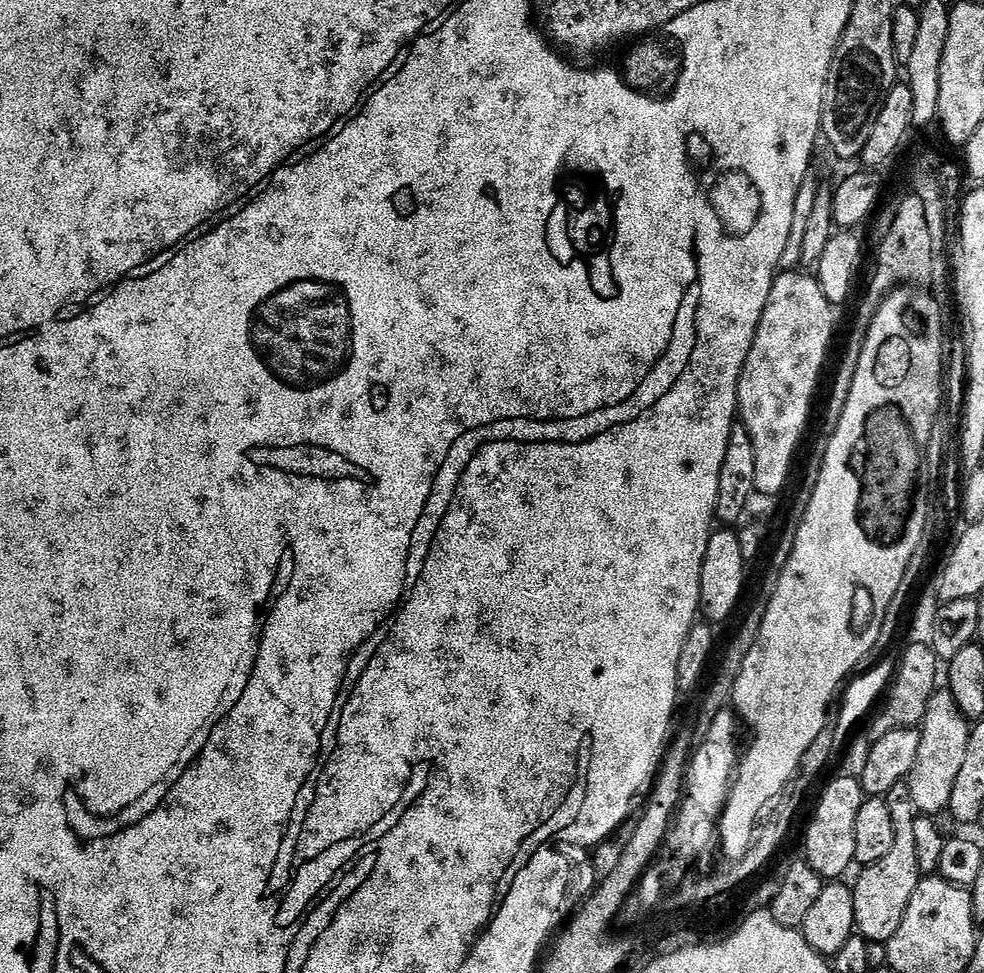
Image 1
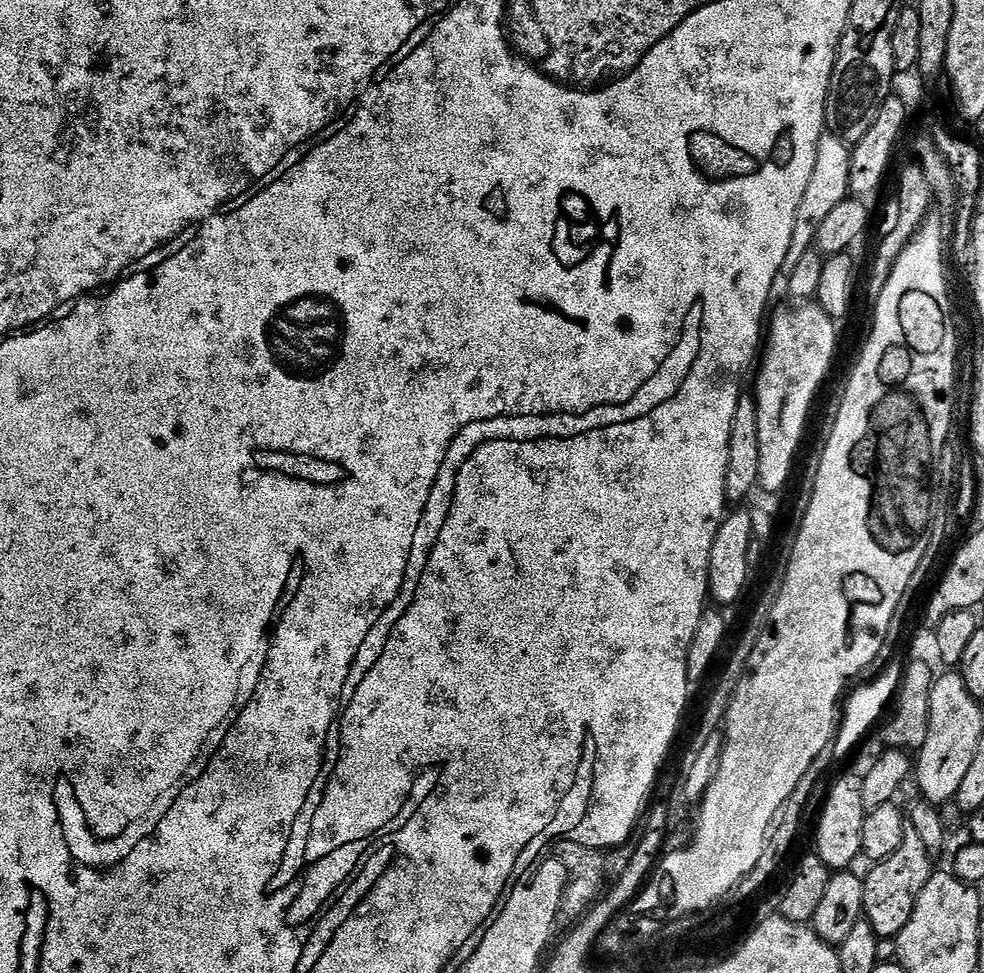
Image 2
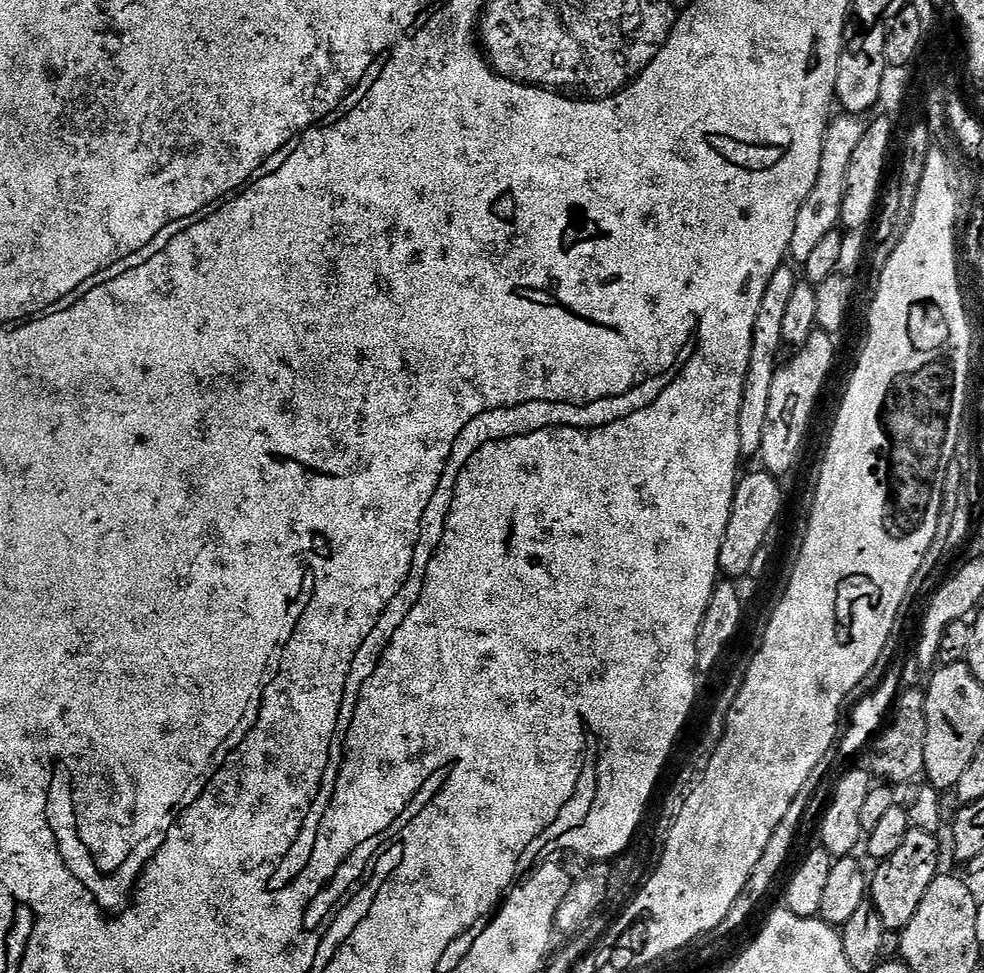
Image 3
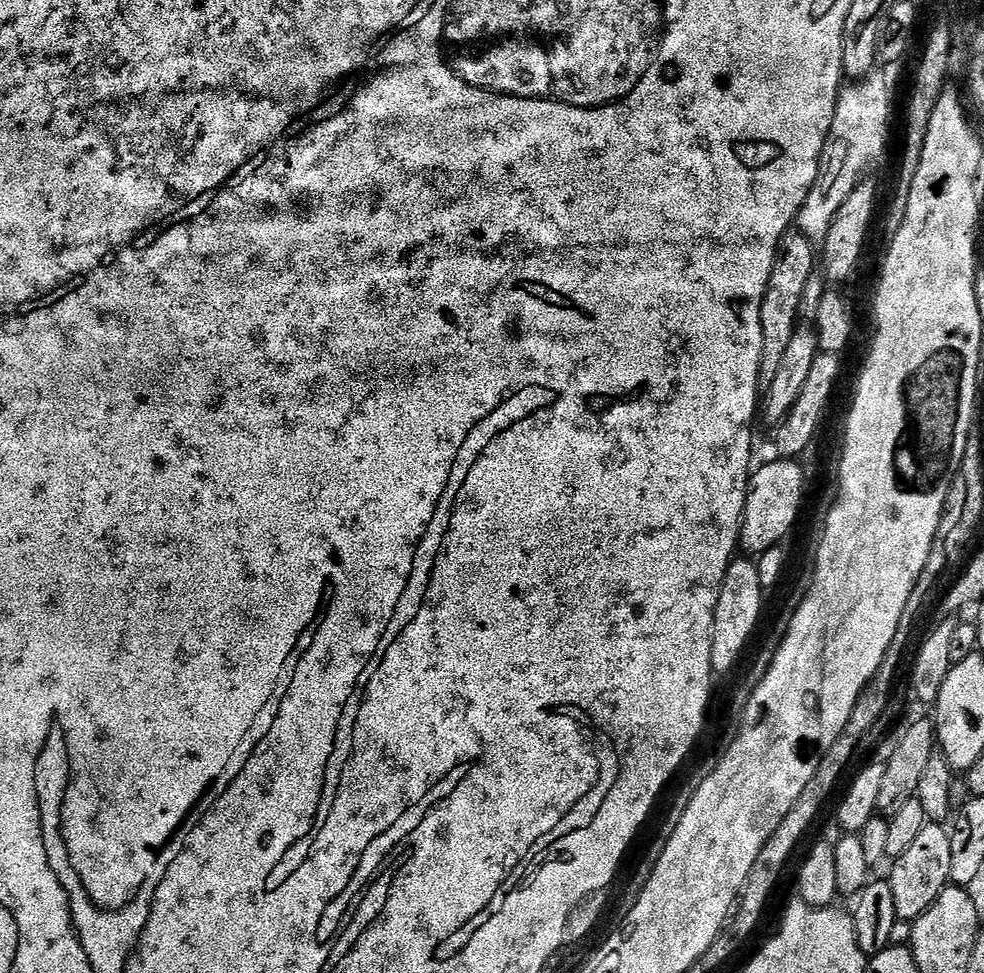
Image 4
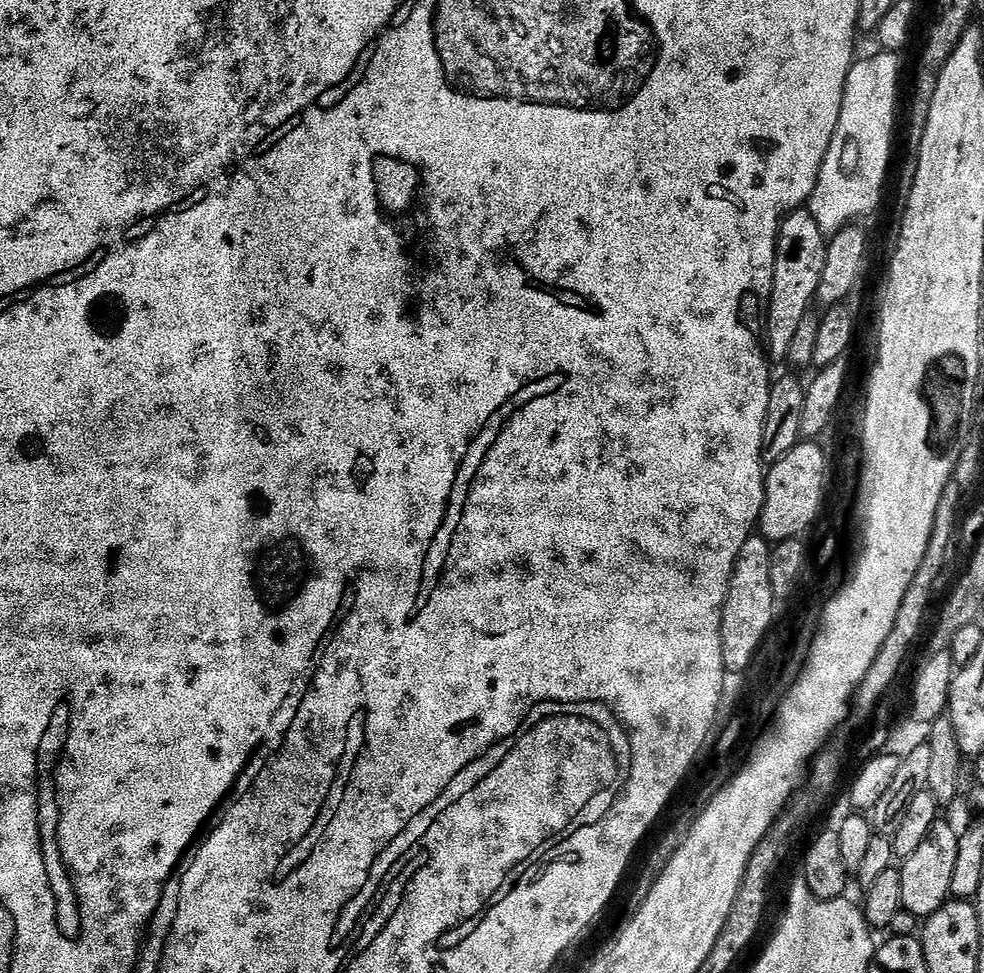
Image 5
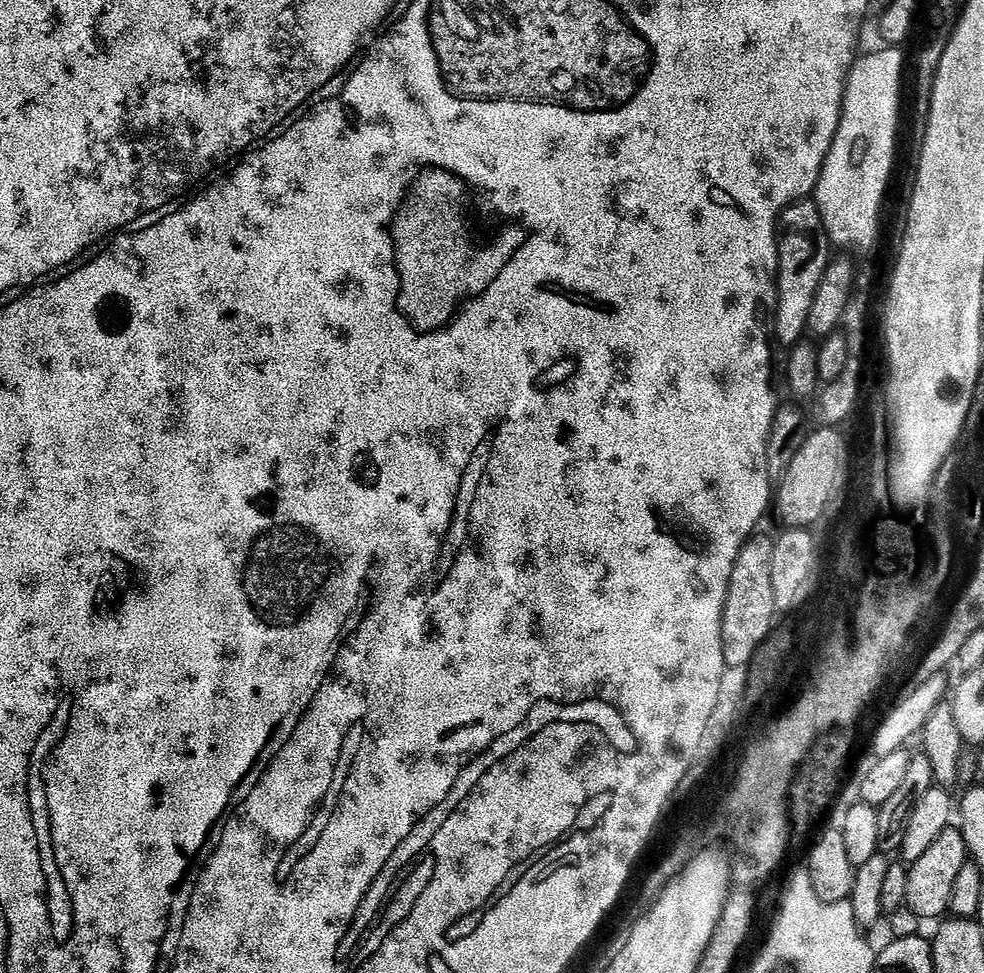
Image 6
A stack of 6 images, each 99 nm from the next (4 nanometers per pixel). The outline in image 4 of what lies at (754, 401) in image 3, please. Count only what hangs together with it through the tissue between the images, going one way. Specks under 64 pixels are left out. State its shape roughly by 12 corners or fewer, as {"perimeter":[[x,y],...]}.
{"perimeter":[[798,230],[780,242],[762,302],[760,386],[782,366],[818,268]]}

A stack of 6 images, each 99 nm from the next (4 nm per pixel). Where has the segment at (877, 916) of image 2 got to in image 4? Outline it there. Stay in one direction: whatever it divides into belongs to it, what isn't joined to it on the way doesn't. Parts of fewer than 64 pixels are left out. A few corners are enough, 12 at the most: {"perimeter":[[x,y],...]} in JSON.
{"perimeter":[[925,822],[887,881],[901,921],[949,887],[954,841]]}

